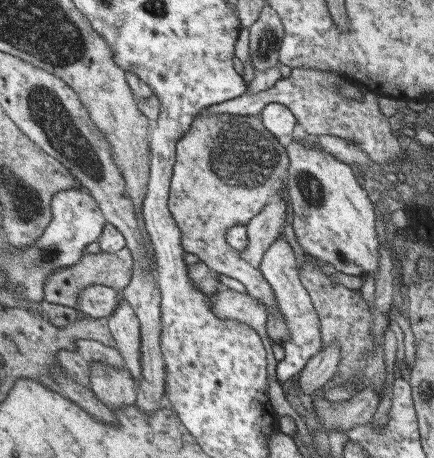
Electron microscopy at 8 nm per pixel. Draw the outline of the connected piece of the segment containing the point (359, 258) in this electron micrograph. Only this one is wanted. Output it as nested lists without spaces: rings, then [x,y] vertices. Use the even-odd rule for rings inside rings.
[[[287,140],[289,156],[289,180],[286,189],[289,194],[289,202],[293,209],[296,224],[293,230],[296,232],[299,246],[306,254],[324,261],[341,273],[365,277],[369,272],[377,270],[377,234],[375,234],[375,216],[371,201],[367,198],[366,190],[357,184],[353,172],[344,162],[337,162],[331,153],[324,151],[317,145],[306,145],[301,141]]]

